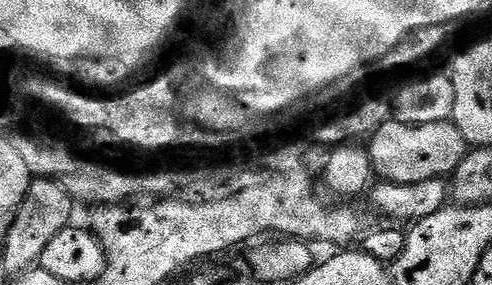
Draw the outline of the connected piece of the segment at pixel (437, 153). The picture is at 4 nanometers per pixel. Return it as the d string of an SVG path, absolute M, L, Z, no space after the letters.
M393 118L373 132L370 141L372 141L370 151L375 175L394 184L413 184L451 177L470 151L468 141L451 122L414 126L400 124Z

